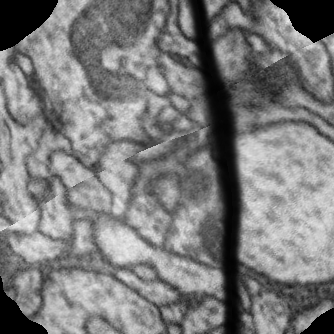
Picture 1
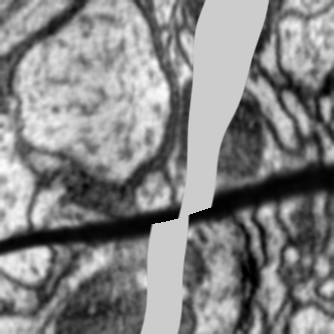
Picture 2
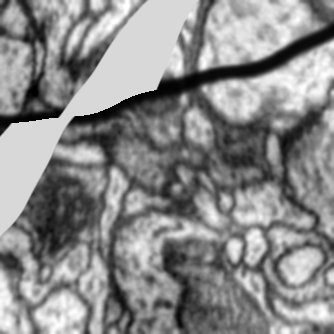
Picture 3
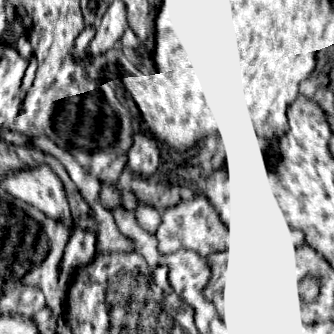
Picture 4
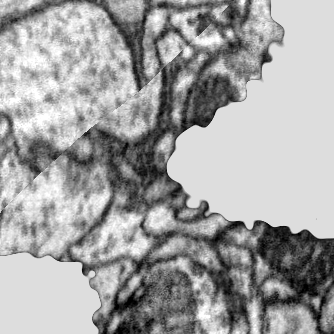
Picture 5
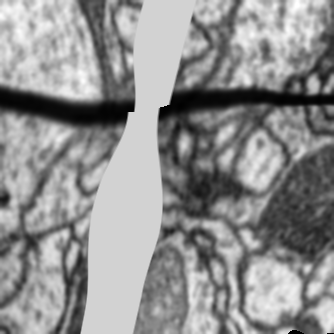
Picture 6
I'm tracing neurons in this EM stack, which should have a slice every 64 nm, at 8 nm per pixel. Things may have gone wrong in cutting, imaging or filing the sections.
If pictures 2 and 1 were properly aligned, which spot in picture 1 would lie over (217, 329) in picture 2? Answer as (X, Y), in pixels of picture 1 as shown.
(53, 58)

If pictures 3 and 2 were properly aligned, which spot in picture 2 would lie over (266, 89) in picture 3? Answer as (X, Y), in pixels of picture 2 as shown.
(86, 134)

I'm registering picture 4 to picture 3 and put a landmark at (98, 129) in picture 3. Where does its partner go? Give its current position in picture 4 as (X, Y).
(27, 171)

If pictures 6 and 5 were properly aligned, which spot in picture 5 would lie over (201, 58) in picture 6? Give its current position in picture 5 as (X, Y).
(214, 48)

